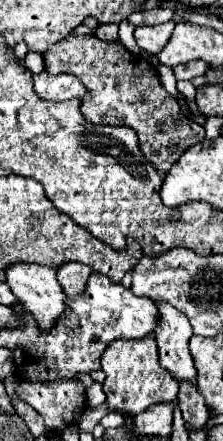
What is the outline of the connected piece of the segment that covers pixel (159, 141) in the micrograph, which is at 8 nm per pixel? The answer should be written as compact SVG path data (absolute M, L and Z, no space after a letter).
M89 34L67 36L67 38L59 40L57 44L53 44L53 48L49 48L49 52L45 52L43 56L45 56L45 70L47 72L51 72L51 74L73 74L85 84L87 94L81 102L81 114L85 116L85 120L89 120L91 124L111 124L111 126L133 128L137 132L139 148L141 148L143 156L147 158L149 164L155 166L157 172L167 174L171 170L171 166L183 156L183 152L187 148L203 142L205 128L183 114L177 98L171 96L161 86L155 66L149 60L145 60L143 56L135 56L135 54L127 52L125 46L119 40L103 42L97 36L89 36Z

